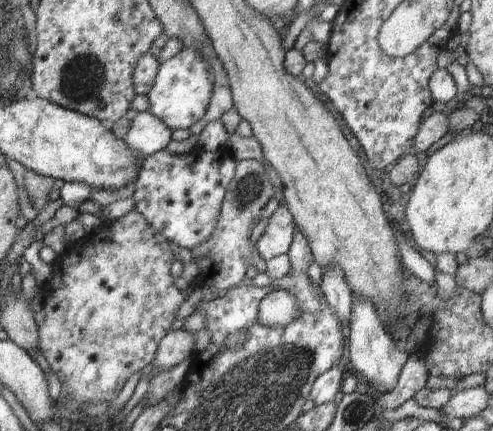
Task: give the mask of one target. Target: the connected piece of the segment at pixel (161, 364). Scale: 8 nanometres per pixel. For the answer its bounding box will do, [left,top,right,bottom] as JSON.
[153,329,195,373]

